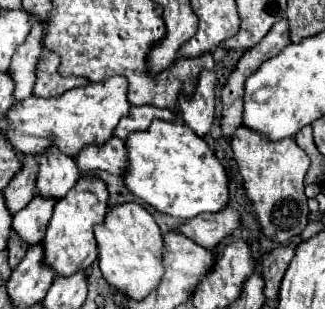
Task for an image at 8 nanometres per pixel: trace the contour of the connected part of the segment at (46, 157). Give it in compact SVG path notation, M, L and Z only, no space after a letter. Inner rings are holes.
M49 146L43 156L39 156L39 176L37 176L37 192L41 196L51 196L55 200L63 198L75 182L81 178L81 170L77 168L75 158L63 156L57 146Z

